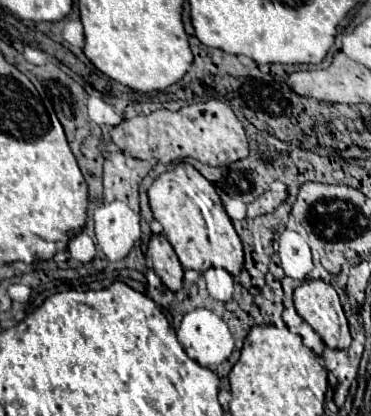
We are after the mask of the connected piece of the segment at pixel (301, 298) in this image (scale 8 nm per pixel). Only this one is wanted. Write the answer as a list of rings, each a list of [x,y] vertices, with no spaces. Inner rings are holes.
[[[320,279],[306,281],[294,289],[296,313],[322,337],[330,349],[348,349],[352,342],[348,321],[340,307],[338,293]]]

